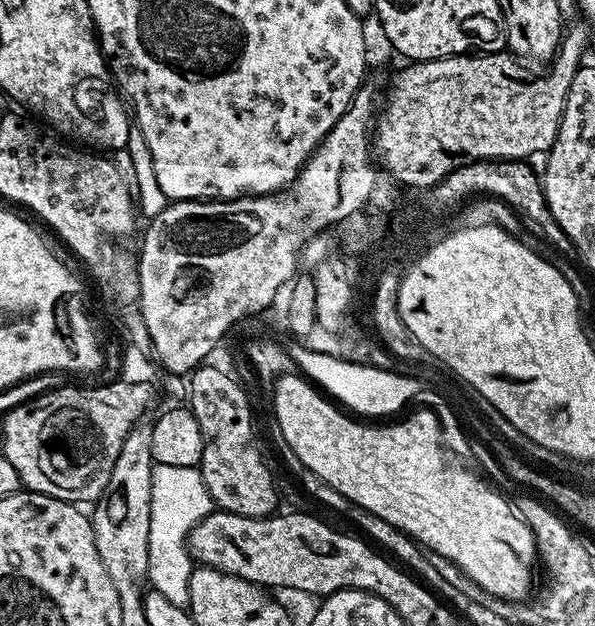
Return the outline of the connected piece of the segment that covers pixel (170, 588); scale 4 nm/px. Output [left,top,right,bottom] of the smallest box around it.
[147,463,215,608]

